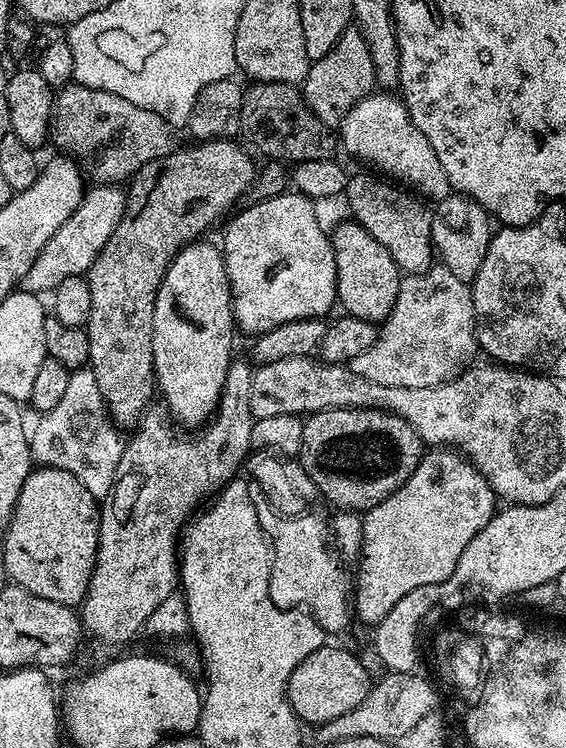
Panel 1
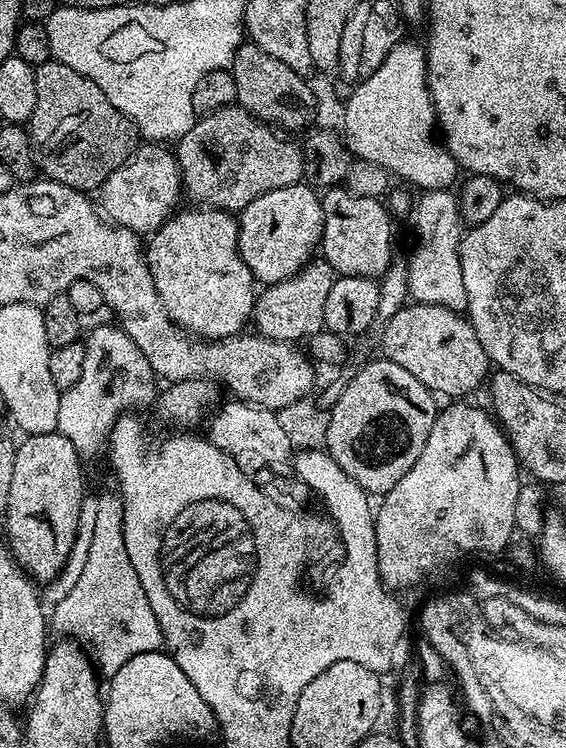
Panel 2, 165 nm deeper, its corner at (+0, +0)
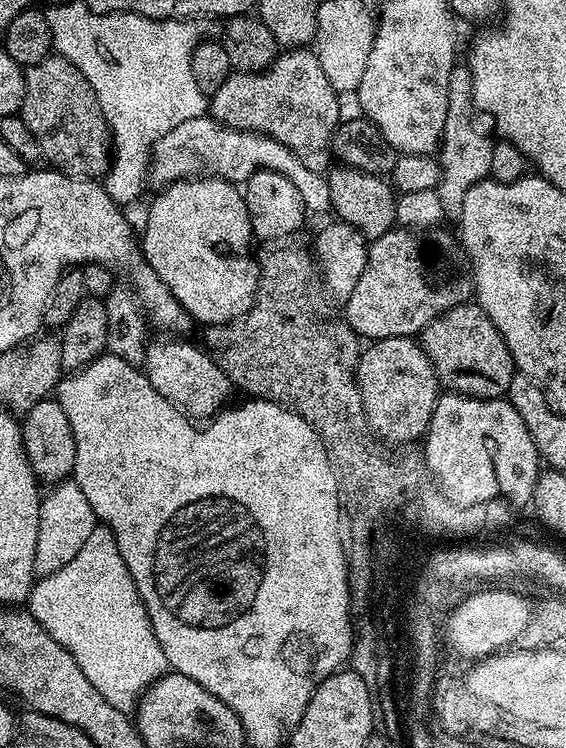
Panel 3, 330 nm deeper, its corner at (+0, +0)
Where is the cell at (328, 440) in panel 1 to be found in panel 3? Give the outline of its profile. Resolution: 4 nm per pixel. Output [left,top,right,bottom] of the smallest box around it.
[356,337,440,446]

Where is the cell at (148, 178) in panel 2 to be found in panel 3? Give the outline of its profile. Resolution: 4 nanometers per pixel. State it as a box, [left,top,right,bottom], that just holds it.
[148,114,332,213]

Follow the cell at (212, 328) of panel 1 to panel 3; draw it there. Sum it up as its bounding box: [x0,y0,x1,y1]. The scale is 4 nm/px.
[142,176,260,325]

